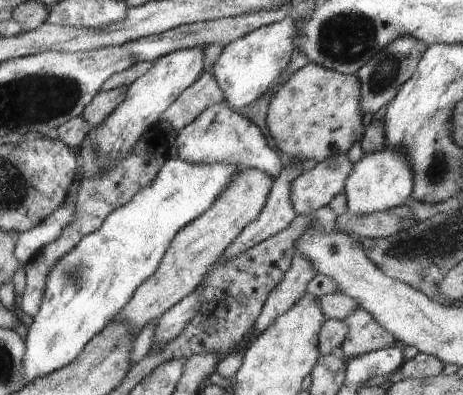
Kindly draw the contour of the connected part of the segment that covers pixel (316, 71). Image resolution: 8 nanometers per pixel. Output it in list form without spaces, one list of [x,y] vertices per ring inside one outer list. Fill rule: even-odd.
[[[309,61],[276,87],[266,114],[270,135],[292,160],[300,160],[300,157],[308,160],[313,157],[321,162],[336,152],[346,154],[353,143],[362,139],[365,131],[362,125],[364,115],[359,108],[360,94],[360,82],[355,74],[341,74]]]

